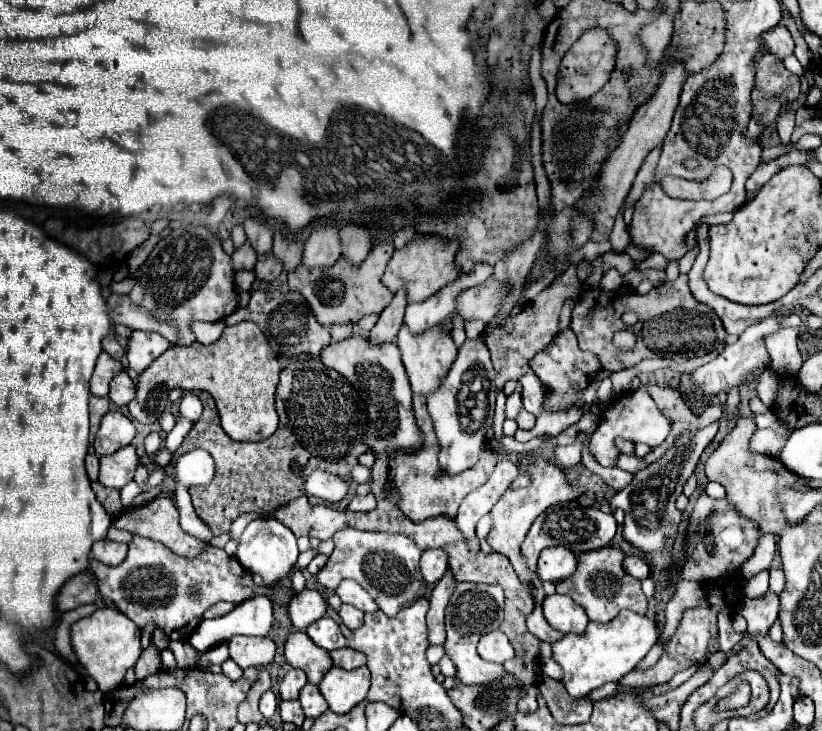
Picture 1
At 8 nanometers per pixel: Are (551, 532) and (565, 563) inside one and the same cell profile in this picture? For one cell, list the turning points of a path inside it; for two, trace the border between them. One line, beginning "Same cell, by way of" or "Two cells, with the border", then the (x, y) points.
Two cells, with the border (537, 574), (538, 560), (541, 551), (544, 551), (547, 547), (568, 547), (577, 557)

